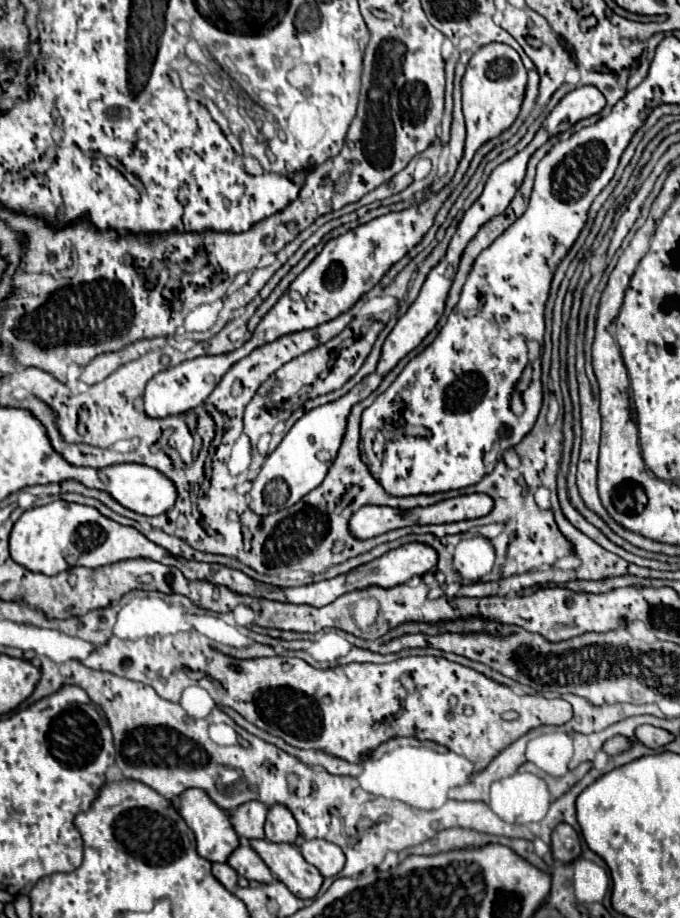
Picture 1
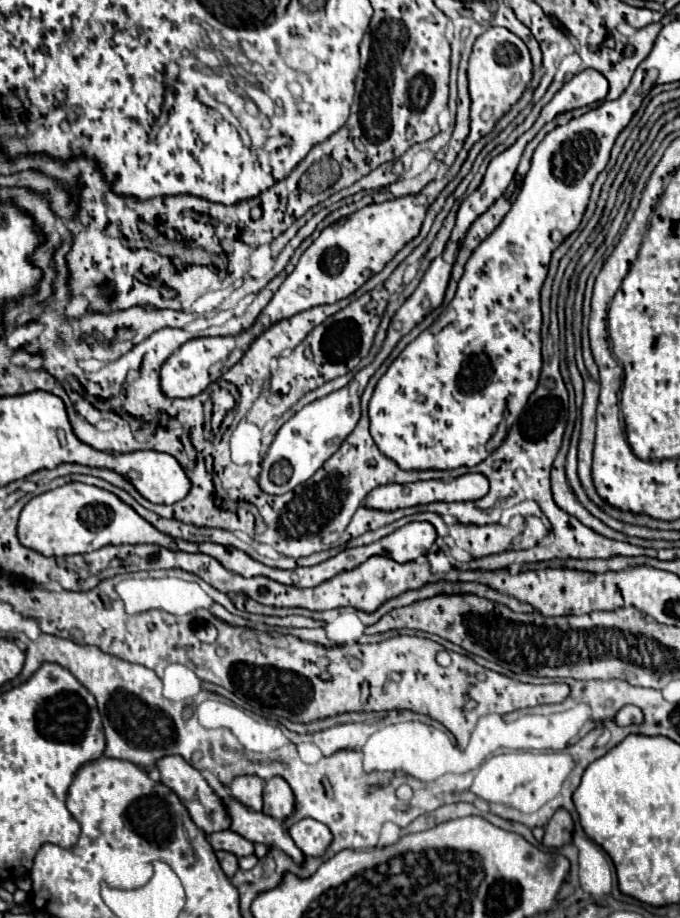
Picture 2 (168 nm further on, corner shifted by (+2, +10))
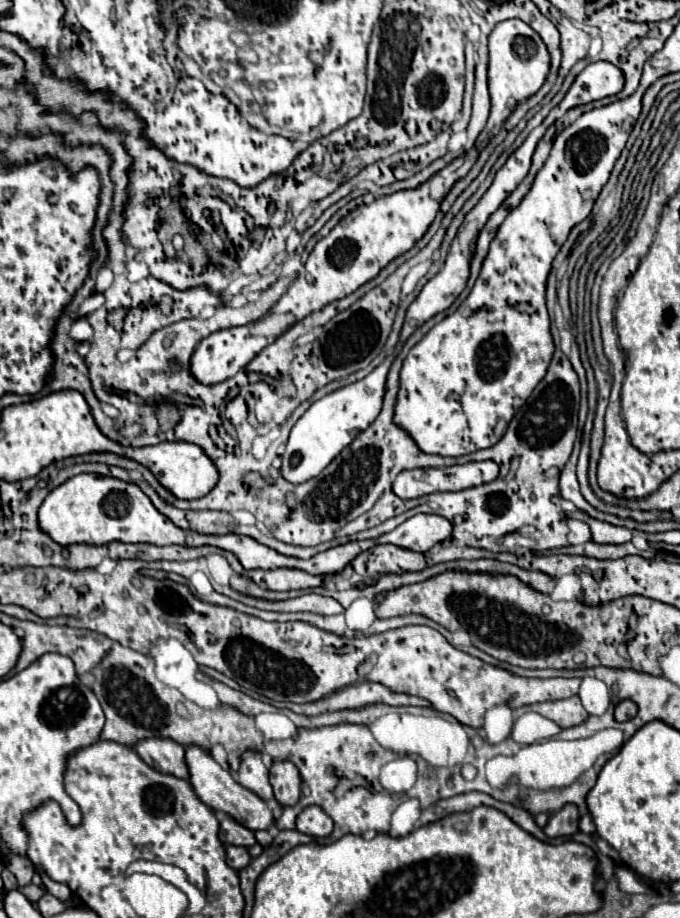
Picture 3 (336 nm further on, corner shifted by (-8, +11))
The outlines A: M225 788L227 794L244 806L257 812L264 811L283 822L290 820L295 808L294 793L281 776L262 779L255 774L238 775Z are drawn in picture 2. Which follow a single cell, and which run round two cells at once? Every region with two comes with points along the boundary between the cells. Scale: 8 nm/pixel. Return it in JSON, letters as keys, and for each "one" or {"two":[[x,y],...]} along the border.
{"A":{"two":[[265,779],[261,793],[263,810]]}}

